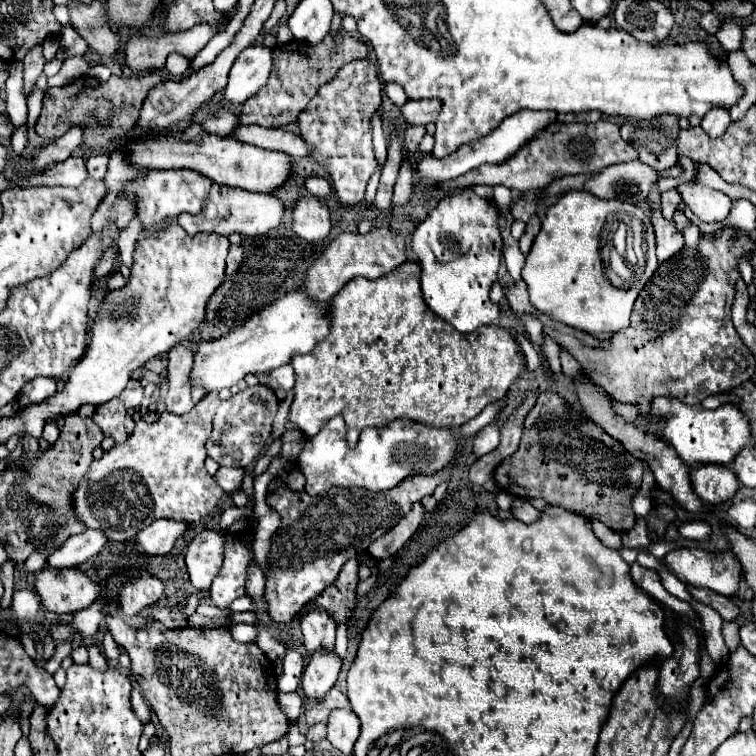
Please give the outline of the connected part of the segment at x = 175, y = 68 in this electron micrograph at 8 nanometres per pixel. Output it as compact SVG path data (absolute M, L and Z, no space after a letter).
M171 54L171 56L169 56L169 66L167 66L169 74L181 76L187 68L189 68L189 60L187 60L185 56L179 56L179 54Z

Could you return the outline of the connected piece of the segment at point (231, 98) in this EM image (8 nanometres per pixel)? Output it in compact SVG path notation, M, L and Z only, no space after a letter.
M249 46L245 48L229 72L229 84L225 86L225 100L229 104L243 104L255 92L259 92L271 72L271 48Z

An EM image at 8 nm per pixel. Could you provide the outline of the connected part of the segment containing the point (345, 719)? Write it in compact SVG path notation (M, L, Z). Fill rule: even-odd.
M333 710L327 724L327 740L341 752L353 752L353 744L359 736L359 718L353 710Z

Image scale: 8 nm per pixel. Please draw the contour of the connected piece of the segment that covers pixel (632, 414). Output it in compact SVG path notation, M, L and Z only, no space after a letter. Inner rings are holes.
M613 400L613 412L617 412L625 422L635 422L639 408L631 406L631 404L621 404L621 402Z

